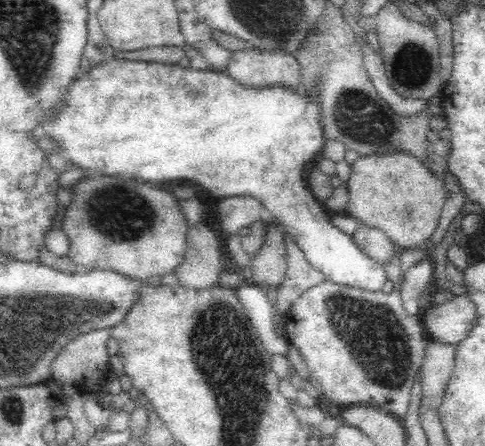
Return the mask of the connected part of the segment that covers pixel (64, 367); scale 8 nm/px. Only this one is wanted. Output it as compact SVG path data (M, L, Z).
M109 328L98 329L89 333L84 333L69 341L59 352L59 355L51 364L48 382L56 383L59 386L73 385L84 395L96 397L97 393L103 393L103 384L109 379L109 349L107 340L111 336Z

